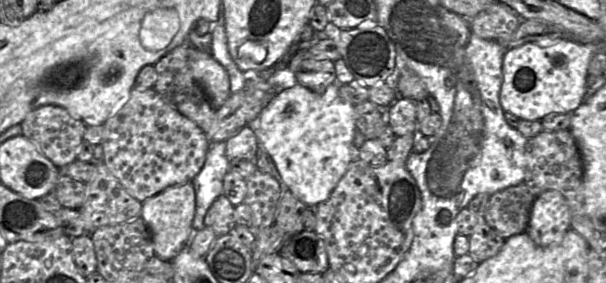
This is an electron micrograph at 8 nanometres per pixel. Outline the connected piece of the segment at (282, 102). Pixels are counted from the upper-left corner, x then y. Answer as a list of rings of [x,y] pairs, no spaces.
[[[296,84],[279,93],[259,114],[254,130],[259,144],[272,157],[280,175],[280,181],[300,201],[307,205],[318,205],[330,197],[339,180],[351,163],[358,158],[354,146],[355,110],[339,92],[339,84],[330,84],[324,93],[318,94],[307,87]]]

